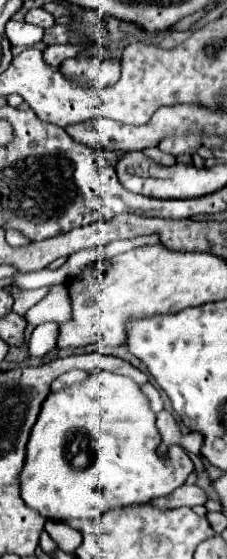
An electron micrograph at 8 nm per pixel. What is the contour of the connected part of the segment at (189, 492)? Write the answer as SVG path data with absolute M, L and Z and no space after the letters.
M184 484L182 488L174 490L170 496L166 498L158 498L154 500L154 506L158 508L178 508L178 506L198 506L198 504L206 504L208 500L208 494L198 488L198 486L190 486L190 484Z

